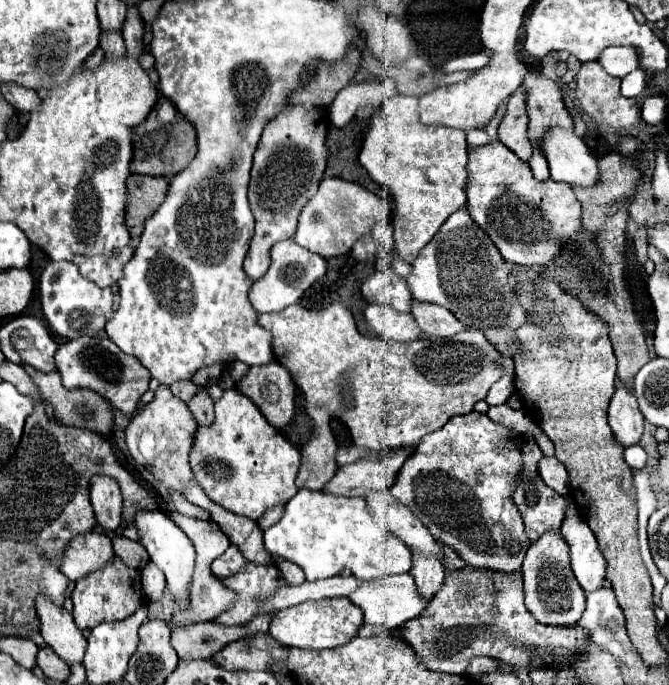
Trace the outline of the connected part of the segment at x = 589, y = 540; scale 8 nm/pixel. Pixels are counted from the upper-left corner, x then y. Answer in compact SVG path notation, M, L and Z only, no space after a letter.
M580 517L566 519L561 527L564 539L570 545L572 571L580 583L580 587L590 593L600 589L606 581L606 559L602 557L594 533Z

